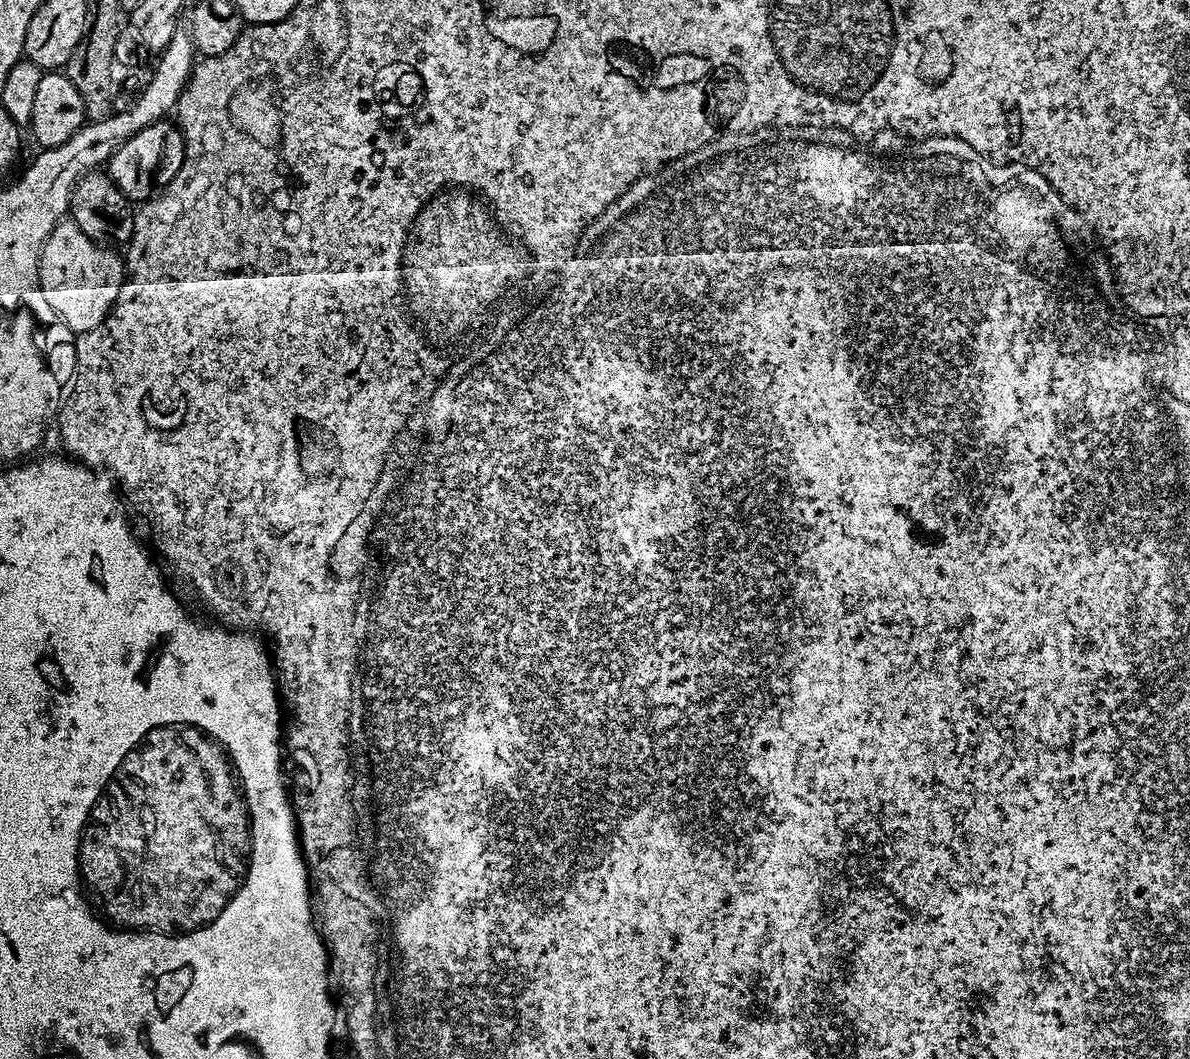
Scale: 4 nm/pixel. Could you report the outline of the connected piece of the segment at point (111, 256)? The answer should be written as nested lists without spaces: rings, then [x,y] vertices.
[[[71,218],[61,219],[40,252],[40,285],[46,302],[73,334],[97,328],[112,310],[126,275],[126,264],[108,246],[95,244]]]

